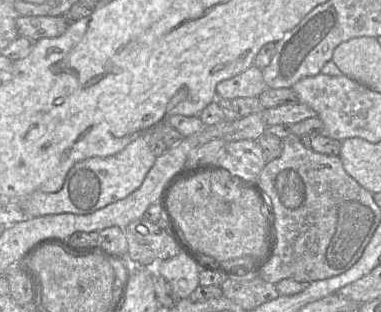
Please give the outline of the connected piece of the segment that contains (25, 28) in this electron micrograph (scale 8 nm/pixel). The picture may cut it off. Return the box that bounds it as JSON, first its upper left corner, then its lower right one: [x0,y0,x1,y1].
[16,16,69,42]

